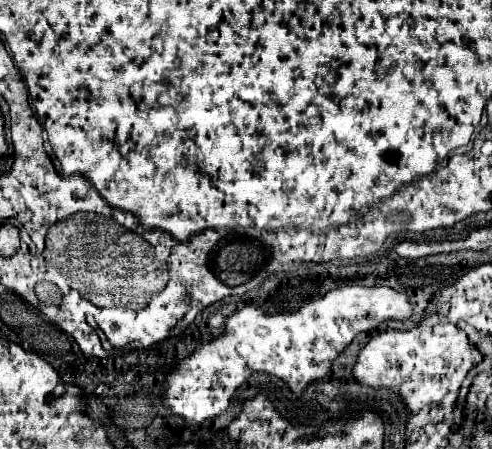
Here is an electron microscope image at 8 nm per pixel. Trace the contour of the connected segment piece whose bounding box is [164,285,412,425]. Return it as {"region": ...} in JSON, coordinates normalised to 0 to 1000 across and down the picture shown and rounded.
{"region":[[[695,635],[687,644],[667,648],[659,661],[626,670],[622,679],[614,679],[602,693],[569,693],[569,697],[553,697],[553,702],[524,688],[520,679],[500,679],[459,710],[459,733],[451,746],[443,746],[439,755],[431,755],[419,768],[398,773],[386,795],[370,800],[358,813],[358,822],[350,822],[337,835],[337,844],[333,844],[337,924],[370,929],[378,938],[378,947],[431,933],[459,915],[484,862],[516,831],[549,831],[557,840],[569,840],[602,884],[614,884],[614,875],[622,871],[622,862],[630,853],[650,849],[671,831],[679,800],[699,782],[699,773],[707,764],[715,764],[715,755],[728,742],[752,737],[789,710],[825,715],[825,710],[833,710],[833,702],[837,702],[837,675],[829,670],[829,661],[793,639],[776,639],[776,635],[764,635],[764,639]]]}

